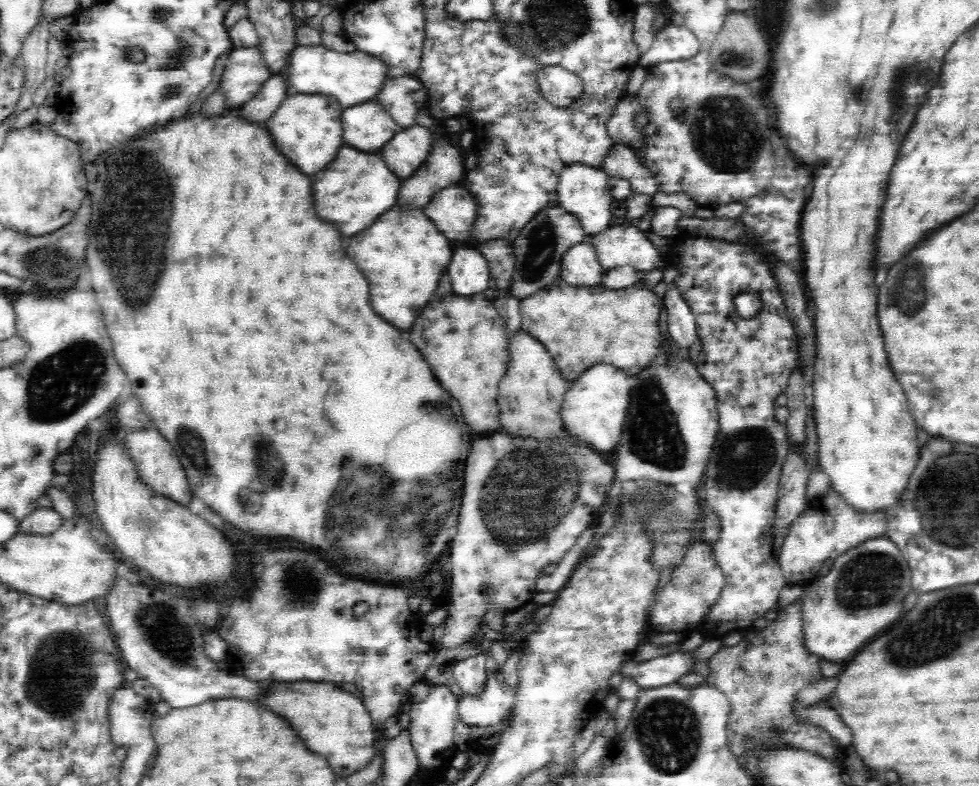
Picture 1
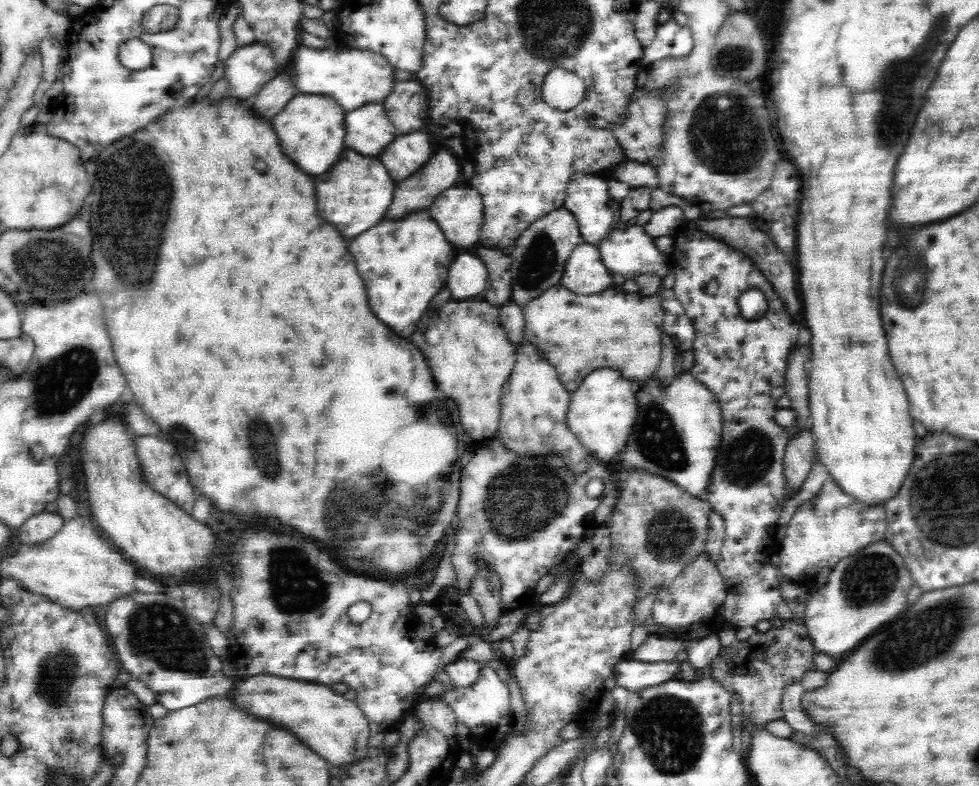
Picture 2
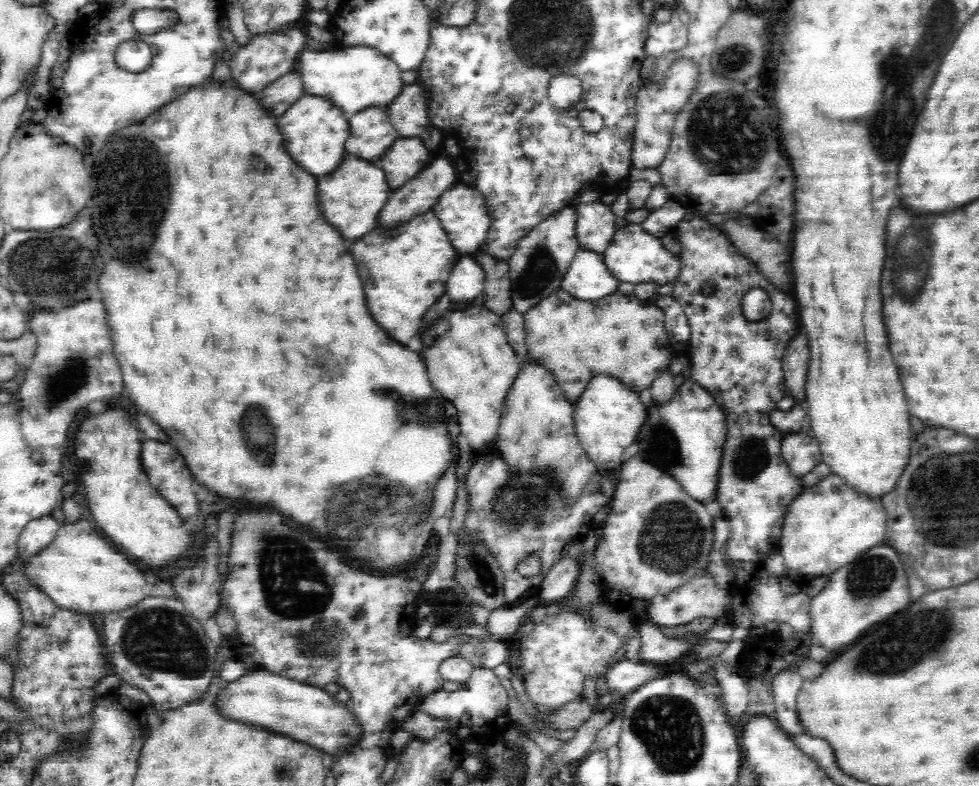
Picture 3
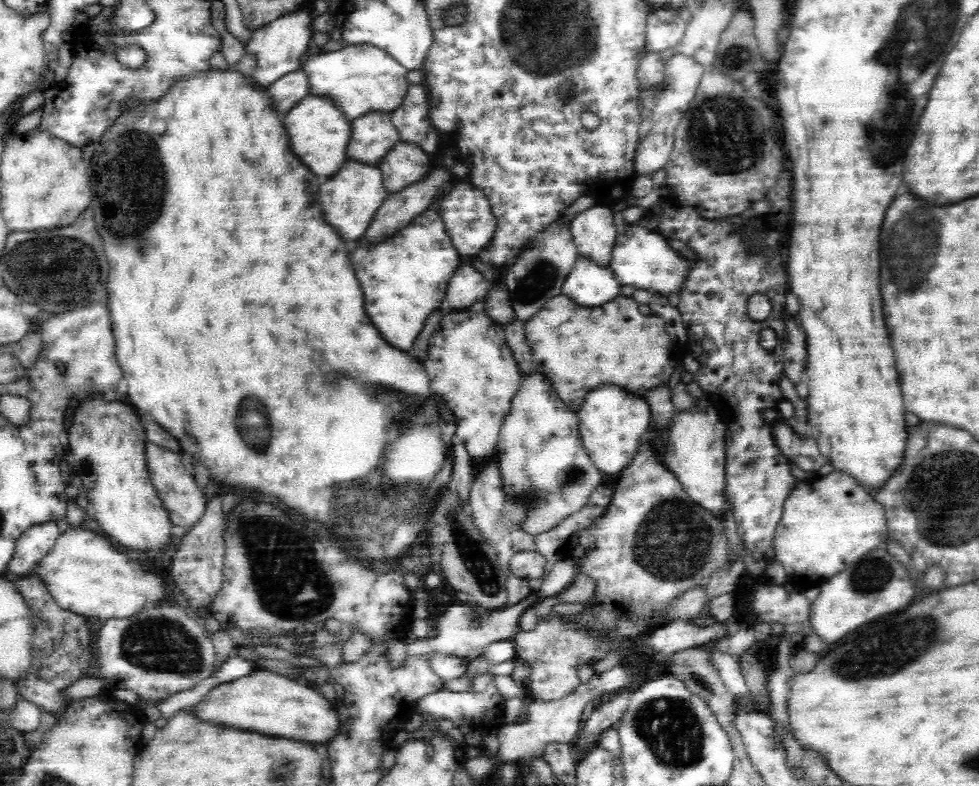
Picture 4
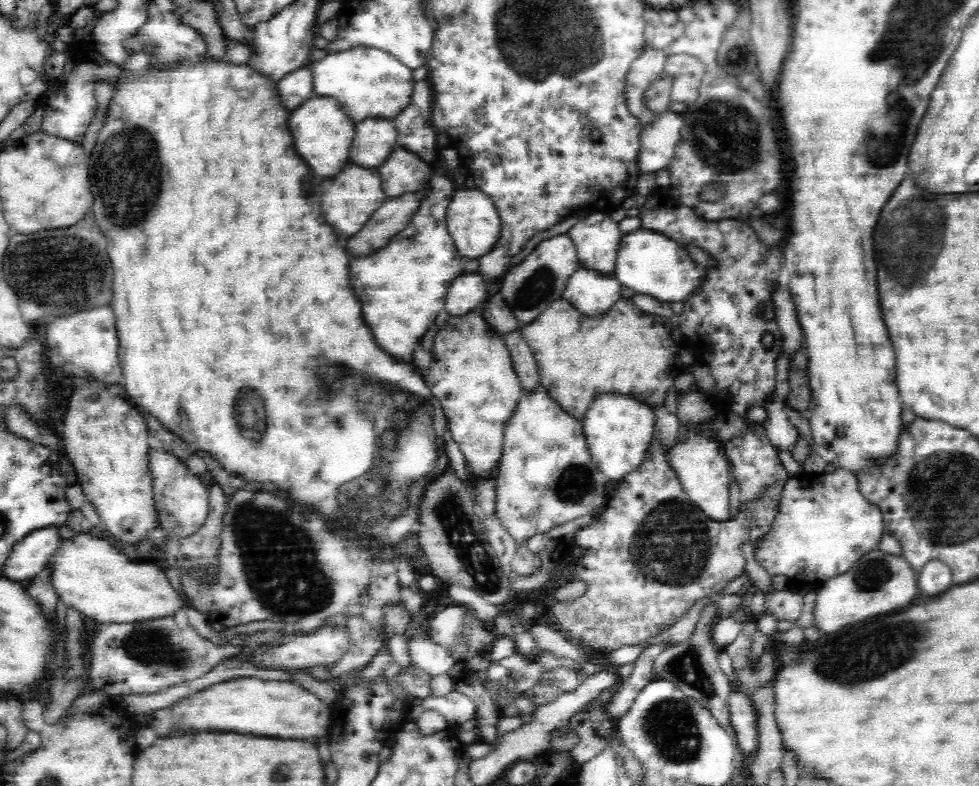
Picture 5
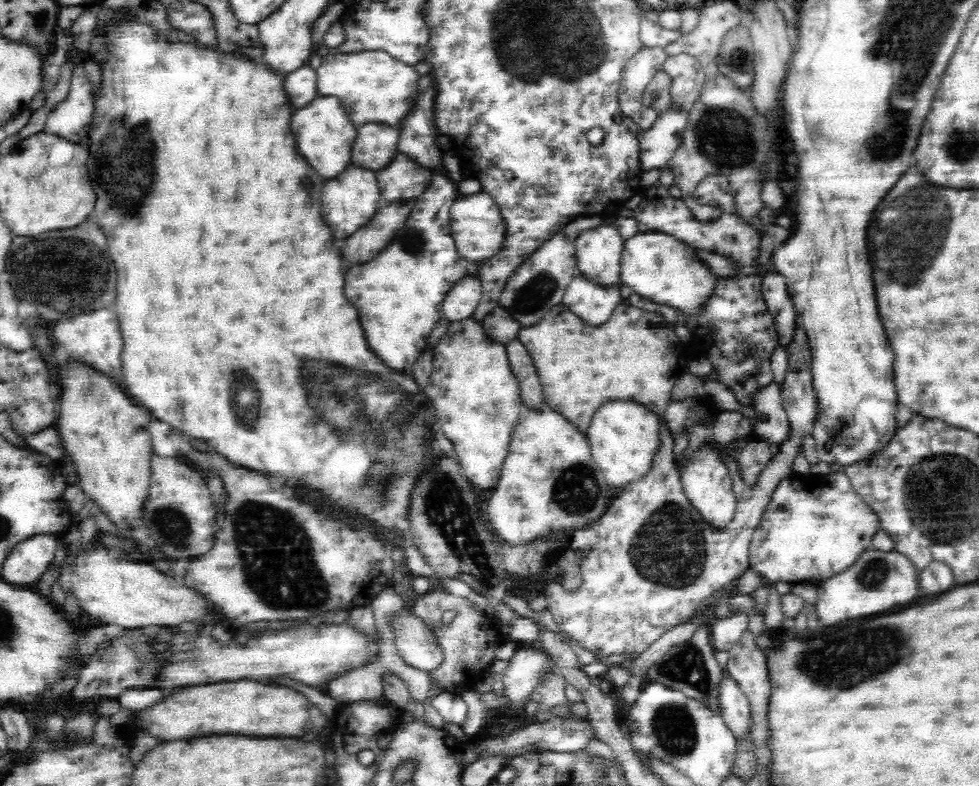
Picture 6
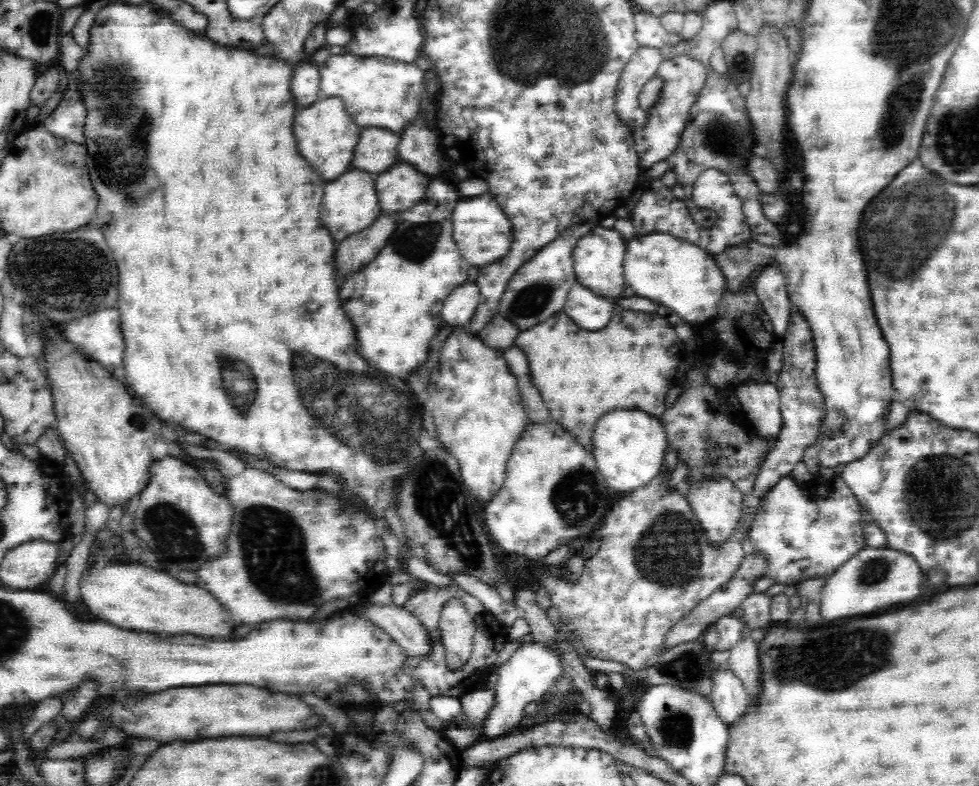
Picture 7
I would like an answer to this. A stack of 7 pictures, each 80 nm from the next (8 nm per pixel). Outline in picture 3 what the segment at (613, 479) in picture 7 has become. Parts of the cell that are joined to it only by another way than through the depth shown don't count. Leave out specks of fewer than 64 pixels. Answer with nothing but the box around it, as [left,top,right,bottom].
[573,375,647,471]

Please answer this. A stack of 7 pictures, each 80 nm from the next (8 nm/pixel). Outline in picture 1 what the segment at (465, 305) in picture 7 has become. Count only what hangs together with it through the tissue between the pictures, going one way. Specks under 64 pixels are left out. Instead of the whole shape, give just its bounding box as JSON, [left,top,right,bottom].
[447,244,490,296]

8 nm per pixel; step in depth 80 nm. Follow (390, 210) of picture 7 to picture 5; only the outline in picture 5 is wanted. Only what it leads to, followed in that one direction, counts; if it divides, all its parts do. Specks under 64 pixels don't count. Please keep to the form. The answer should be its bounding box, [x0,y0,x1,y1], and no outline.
[377,146,432,198]

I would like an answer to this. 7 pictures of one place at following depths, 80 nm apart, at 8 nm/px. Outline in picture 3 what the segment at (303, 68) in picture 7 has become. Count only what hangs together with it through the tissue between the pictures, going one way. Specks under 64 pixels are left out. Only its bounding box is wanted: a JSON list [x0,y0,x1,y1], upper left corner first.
[258,71,304,116]

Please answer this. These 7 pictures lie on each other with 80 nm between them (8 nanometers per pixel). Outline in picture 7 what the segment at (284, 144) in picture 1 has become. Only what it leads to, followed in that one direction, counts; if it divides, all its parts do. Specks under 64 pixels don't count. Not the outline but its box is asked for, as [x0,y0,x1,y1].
[294,97,360,180]

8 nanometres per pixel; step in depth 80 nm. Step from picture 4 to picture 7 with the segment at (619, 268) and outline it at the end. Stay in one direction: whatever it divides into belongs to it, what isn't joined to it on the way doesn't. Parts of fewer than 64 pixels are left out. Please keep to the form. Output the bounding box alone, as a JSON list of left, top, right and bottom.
[623,233,728,325]

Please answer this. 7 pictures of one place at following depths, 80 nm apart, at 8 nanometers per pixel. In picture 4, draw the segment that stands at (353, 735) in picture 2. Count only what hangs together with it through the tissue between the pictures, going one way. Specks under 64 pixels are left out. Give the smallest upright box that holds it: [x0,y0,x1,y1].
[188,672,339,746]

